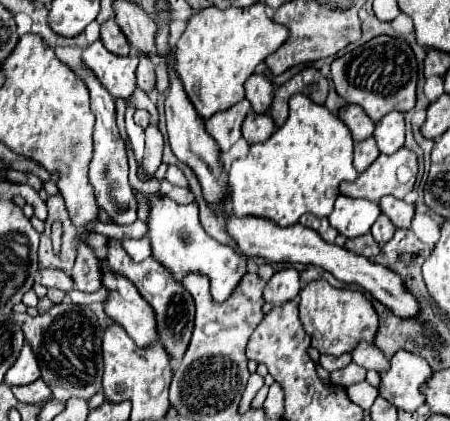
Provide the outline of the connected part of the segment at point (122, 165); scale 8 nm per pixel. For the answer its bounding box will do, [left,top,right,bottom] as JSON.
[78,70,138,224]

